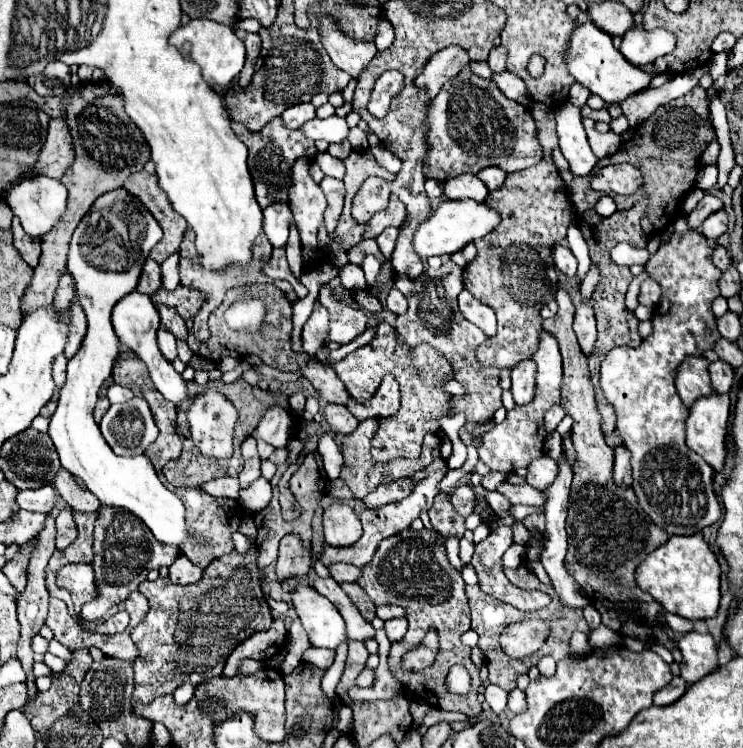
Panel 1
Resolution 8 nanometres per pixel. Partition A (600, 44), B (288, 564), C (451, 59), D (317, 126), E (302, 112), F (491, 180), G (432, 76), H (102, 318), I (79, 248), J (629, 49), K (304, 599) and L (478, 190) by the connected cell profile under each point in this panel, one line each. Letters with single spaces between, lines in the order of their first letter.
A
B
C G
D
E
F
H I
J
K
L

